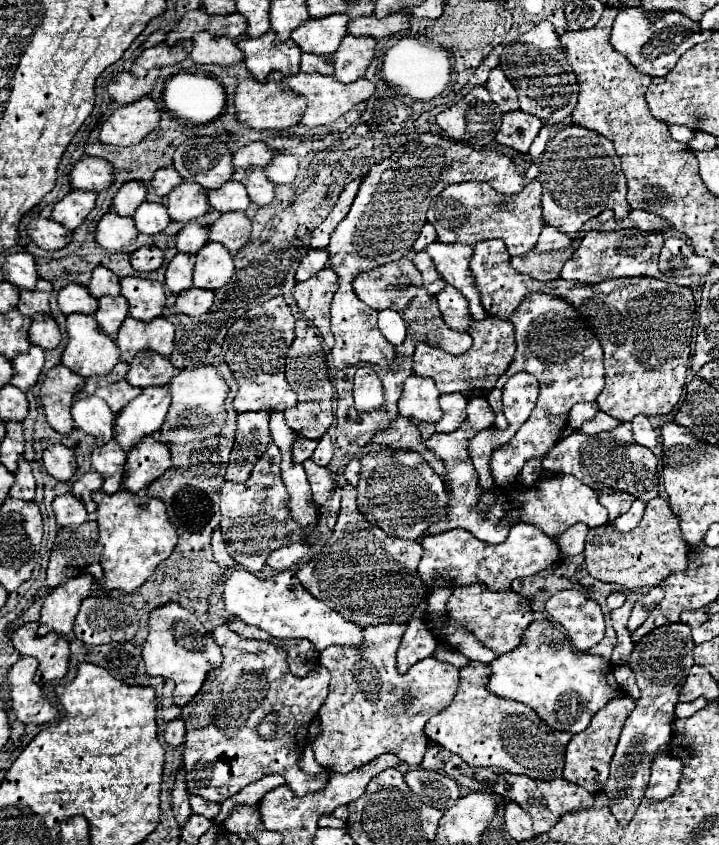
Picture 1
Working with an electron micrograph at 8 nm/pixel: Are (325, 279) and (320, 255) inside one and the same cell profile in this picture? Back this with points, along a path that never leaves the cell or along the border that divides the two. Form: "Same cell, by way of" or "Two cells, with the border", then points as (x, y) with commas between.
Two cells, with the border (297, 282), (309, 280), (310, 278), (312, 278), (312, 276), (316, 275), (316, 272), (319, 272), (320, 270), (323, 270), (325, 267), (328, 266)

